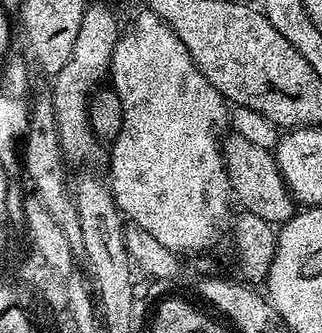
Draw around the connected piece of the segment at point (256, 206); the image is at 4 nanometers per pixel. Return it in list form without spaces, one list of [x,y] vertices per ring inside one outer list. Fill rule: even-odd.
[[[240,133],[227,134],[222,145],[224,169],[228,173],[228,187],[233,198],[240,200],[240,209],[250,215],[258,215],[258,219],[266,219],[273,227],[279,227],[292,218],[294,198],[288,190],[284,176],[276,163],[271,148],[259,145]],[[293,205],[293,206],[292,206]]]

